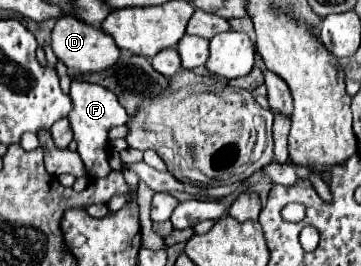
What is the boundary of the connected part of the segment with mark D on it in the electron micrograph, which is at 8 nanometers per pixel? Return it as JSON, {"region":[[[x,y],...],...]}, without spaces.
{"region":[[[62,16],[58,18],[54,30],[52,30],[52,50],[58,56],[58,60],[62,60],[68,68],[76,68],[82,74],[88,72],[102,72],[110,66],[114,66],[118,62],[120,50],[114,44],[114,40],[104,34],[100,28],[92,28],[86,22],[80,22],[74,16]]]}

